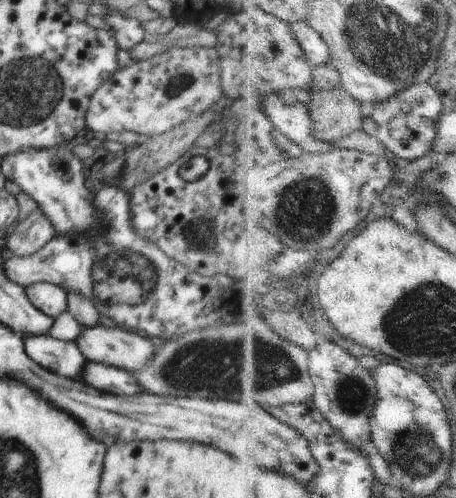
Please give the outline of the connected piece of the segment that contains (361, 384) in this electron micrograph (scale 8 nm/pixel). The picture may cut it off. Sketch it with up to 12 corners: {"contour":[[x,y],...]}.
{"contour":[[337,343],[310,351],[316,405],[364,453],[373,373]]}

